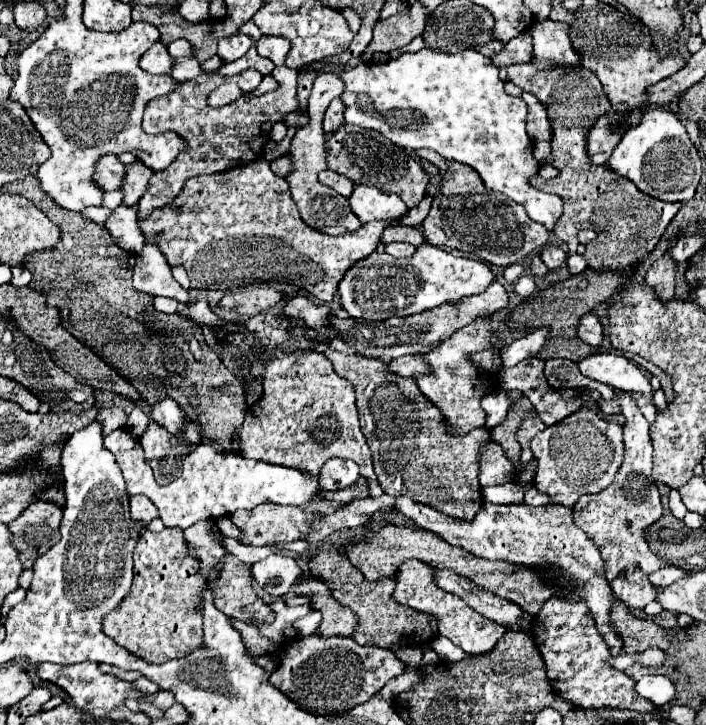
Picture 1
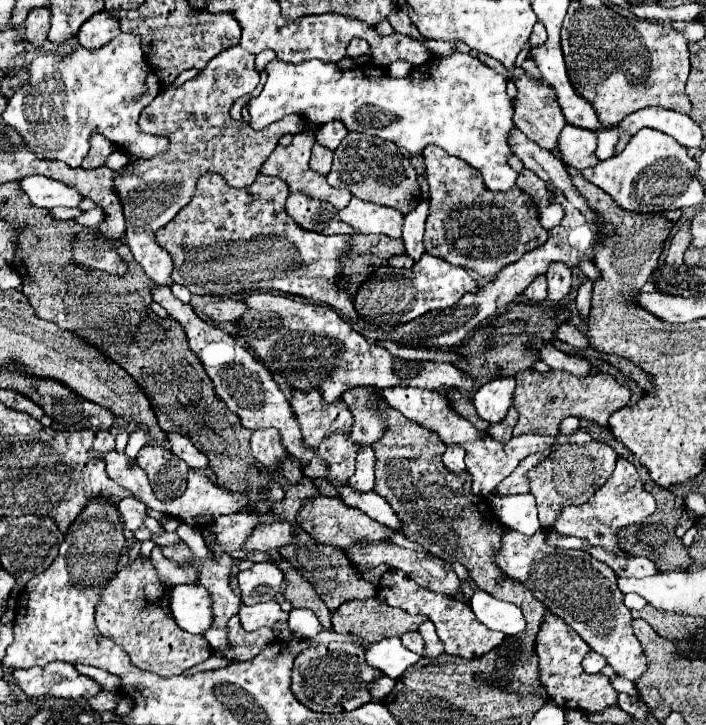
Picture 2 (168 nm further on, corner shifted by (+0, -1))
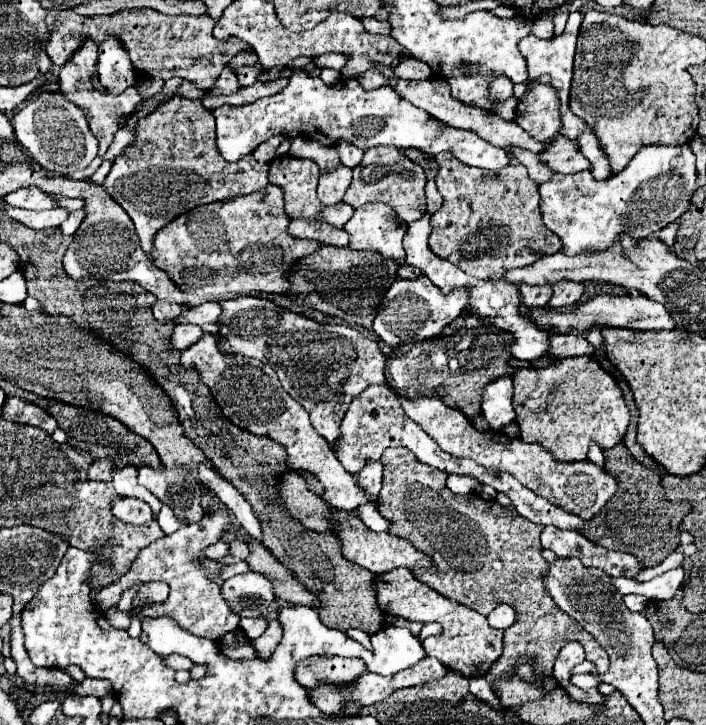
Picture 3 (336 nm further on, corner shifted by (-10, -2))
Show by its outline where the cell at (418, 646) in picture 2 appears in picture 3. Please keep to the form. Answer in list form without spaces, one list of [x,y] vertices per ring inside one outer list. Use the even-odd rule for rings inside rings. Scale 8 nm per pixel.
[[[392,569],[390,573],[382,573],[374,577],[376,587],[376,603],[378,607],[388,613],[408,621],[418,623],[440,623],[442,633],[427,637],[422,645],[426,655],[436,657],[442,665],[452,671],[462,673],[464,677],[478,677],[486,675],[494,661],[502,655],[502,631],[488,625],[488,619],[478,611],[462,607],[460,603],[436,593],[428,585],[414,579],[410,569]]]

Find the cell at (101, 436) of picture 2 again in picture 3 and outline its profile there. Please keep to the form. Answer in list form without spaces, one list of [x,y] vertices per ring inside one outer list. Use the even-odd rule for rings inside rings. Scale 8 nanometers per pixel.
[[[110,459],[94,461],[90,465],[90,469],[88,469],[88,479],[94,479],[94,481],[106,481],[106,483],[110,483],[112,475],[114,475],[114,467],[110,465]]]

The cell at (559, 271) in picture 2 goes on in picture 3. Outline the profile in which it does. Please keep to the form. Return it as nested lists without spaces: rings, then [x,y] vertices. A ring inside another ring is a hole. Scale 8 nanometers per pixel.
[[[558,281],[552,285],[554,293],[550,299],[550,307],[566,307],[566,305],[576,305],[584,293],[584,285],[576,281]]]

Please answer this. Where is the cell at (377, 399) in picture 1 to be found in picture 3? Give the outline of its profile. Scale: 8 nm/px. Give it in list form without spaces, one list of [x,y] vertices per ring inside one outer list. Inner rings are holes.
[[[386,449],[386,453],[382,453],[382,465],[384,465],[384,485],[380,491],[380,497],[376,501],[378,511],[382,517],[386,517],[392,523],[390,533],[396,537],[402,537],[406,541],[410,541],[420,553],[426,553],[426,557],[432,559],[432,567],[426,569],[412,569],[414,577],[418,581],[422,581],[424,585],[432,587],[434,591],[438,591],[440,595],[468,607],[474,609],[482,615],[488,615],[494,607],[498,607],[500,603],[508,603],[510,607],[514,607],[516,611],[516,619],[514,625],[506,629],[506,645],[504,645],[504,653],[498,659],[498,663],[494,663],[486,675],[488,683],[492,685],[492,689],[496,691],[500,703],[508,709],[514,705],[522,705],[526,701],[536,701],[538,697],[544,697],[548,689],[558,687],[558,683],[554,679],[540,679],[538,683],[542,685],[528,685],[520,679],[512,679],[512,681],[504,681],[502,687],[494,685],[494,681],[498,677],[504,677],[506,671],[514,669],[514,665],[520,663],[520,655],[532,655],[538,663],[538,671],[542,671],[544,675],[552,675],[552,667],[554,667],[554,659],[560,653],[562,645],[566,641],[578,641],[584,651],[586,651],[586,659],[592,661],[598,669],[598,673],[606,673],[608,669],[608,655],[604,653],[604,649],[598,645],[598,641],[586,633],[582,629],[582,625],[578,625],[578,621],[574,621],[568,613],[562,613],[556,605],[554,599],[550,597],[550,593],[546,593],[542,579],[546,577],[550,563],[542,557],[542,545],[540,545],[540,533],[542,533],[542,525],[536,525],[532,521],[526,521],[524,517],[520,517],[516,511],[504,511],[504,507],[496,501],[484,501],[480,499],[476,493],[470,495],[454,495],[448,491],[446,487],[446,473],[438,471],[430,465],[420,463],[408,449]]]

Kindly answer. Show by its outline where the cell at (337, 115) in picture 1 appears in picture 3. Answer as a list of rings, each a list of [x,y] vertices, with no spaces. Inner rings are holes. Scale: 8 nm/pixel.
[[[340,141],[340,143],[338,143],[338,153],[340,153],[342,165],[348,167],[348,169],[354,169],[354,165],[358,165],[362,161],[362,153],[364,151],[354,147],[354,145],[350,145],[350,143],[346,143],[346,141]]]

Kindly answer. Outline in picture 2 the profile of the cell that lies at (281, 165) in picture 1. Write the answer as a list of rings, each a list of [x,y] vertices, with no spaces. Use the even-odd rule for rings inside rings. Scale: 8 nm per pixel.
[[[300,132],[300,134],[296,134],[290,146],[278,146],[278,148],[268,156],[268,160],[262,164],[262,170],[260,170],[260,172],[266,174],[266,176],[282,178],[282,180],[288,184],[290,192],[304,192],[304,194],[308,194],[308,196],[312,196],[312,198],[328,200],[328,202],[332,202],[338,210],[342,210],[342,208],[350,202],[352,194],[350,194],[350,192],[344,192],[344,188],[340,188],[340,190],[338,190],[338,188],[332,188],[332,186],[328,184],[328,180],[326,180],[324,174],[318,174],[318,172],[314,172],[314,170],[308,168],[312,142],[314,142],[314,136],[312,136],[310,132]]]

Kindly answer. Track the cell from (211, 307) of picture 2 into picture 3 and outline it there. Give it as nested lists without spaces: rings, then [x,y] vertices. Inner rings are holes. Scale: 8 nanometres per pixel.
[[[202,303],[198,307],[188,307],[184,309],[178,317],[174,317],[174,323],[192,323],[192,325],[208,325],[216,323],[220,315],[220,305],[218,303]]]

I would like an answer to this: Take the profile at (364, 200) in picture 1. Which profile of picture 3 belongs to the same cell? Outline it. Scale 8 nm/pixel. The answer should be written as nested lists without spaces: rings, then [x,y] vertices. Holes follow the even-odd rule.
[[[366,203],[354,209],[354,215],[344,229],[350,235],[350,249],[376,251],[382,257],[404,265],[402,237],[406,235],[406,223],[398,219],[394,209],[386,203]]]

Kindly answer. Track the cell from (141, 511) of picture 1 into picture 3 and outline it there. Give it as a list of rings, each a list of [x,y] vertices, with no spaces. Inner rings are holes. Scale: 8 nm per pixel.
[[[116,497],[112,503],[112,511],[114,517],[132,525],[144,525],[154,519],[150,505],[136,497]]]

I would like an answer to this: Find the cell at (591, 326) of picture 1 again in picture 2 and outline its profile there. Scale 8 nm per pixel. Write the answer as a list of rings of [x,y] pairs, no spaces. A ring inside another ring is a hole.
[[[562,324],[562,328],[556,332],[556,338],[574,346],[574,348],[586,348],[590,344],[588,336],[582,332],[582,328],[574,324]]]

